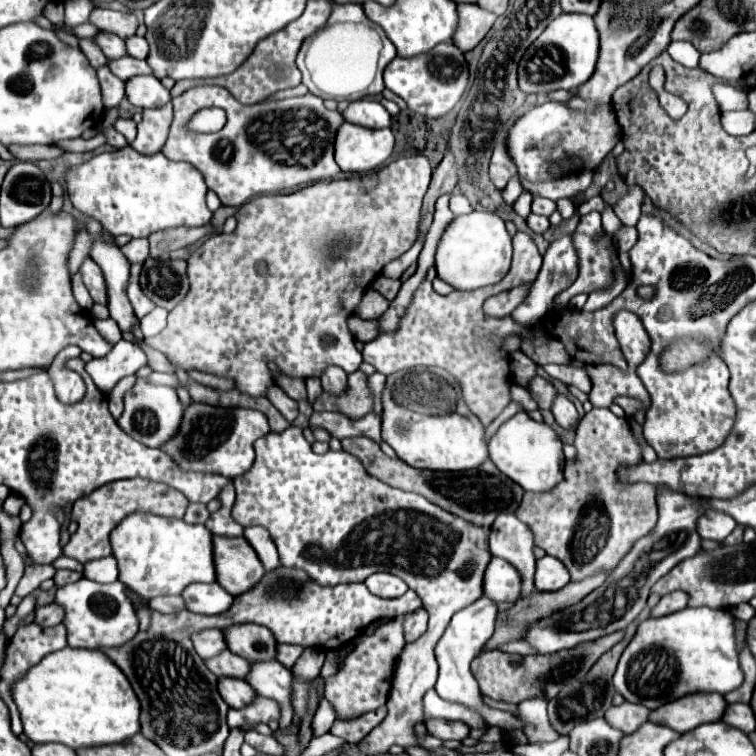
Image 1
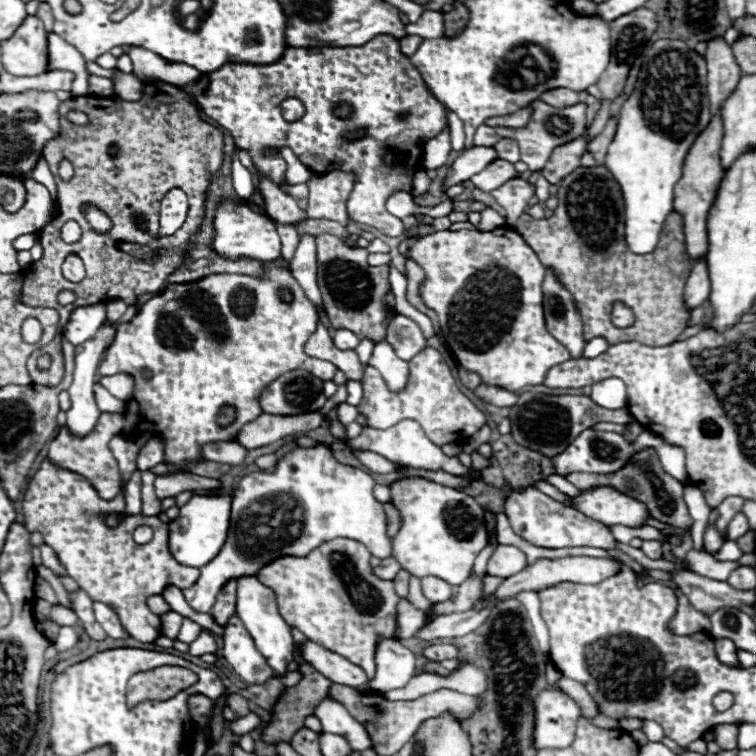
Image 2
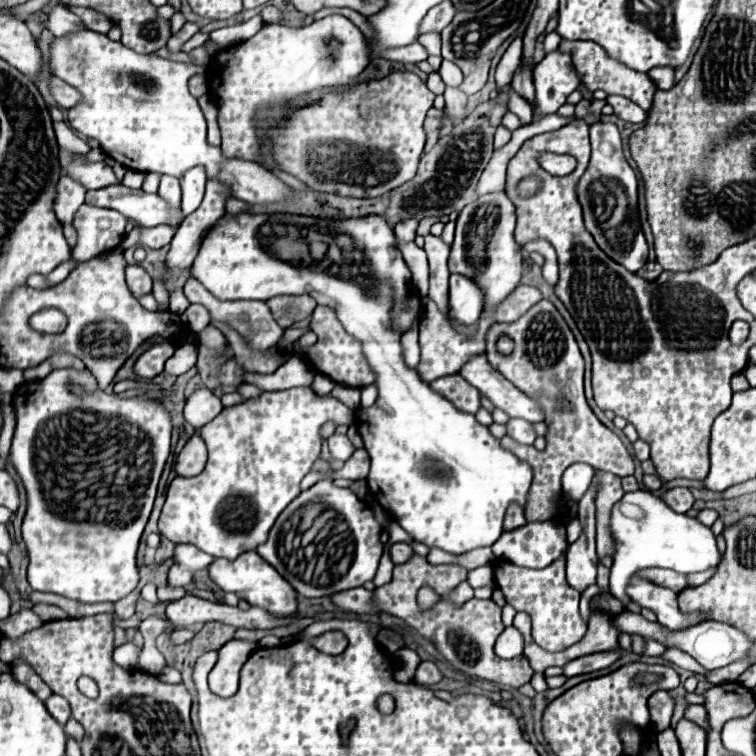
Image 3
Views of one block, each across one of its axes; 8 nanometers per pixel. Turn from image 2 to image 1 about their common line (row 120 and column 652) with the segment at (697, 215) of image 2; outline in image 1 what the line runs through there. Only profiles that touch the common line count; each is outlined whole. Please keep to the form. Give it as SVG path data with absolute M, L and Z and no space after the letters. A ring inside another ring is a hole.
M698 692L698 694L686 694L686 698L678 698L676 702L666 702L666 706L652 710L648 720L684 734L700 724L718 722L724 710L726 710L726 700L722 694Z

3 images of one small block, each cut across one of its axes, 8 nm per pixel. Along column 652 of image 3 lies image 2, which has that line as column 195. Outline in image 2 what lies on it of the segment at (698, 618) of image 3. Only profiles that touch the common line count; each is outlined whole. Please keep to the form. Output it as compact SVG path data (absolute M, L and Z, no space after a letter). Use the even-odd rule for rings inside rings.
M324 446L290 450L288 454L284 454L284 456L278 460L276 470L274 470L272 474L258 472L258 474L248 474L248 476L244 476L244 478L240 480L238 488L232 492L232 516L230 516L232 522L230 522L230 536L228 536L226 544L222 546L222 552L218 552L218 556L216 556L214 560L210 560L210 564L206 564L206 566L200 568L200 578L196 580L194 586L190 586L190 588L184 590L184 598L188 600L188 604L190 604L196 612L210 612L212 606L214 606L214 602L216 602L218 590L220 590L230 578L252 576L252 574L256 574L262 566L270 564L272 560L276 560L276 558L280 558L280 556L306 556L308 552L312 552L314 548L318 548L318 544L328 542L328 540L334 540L334 538L352 538L352 540L358 540L358 542L362 542L362 544L368 548L368 552L370 552L372 556L376 556L376 558L380 558L380 560L388 558L388 556L392 554L392 542L390 542L390 538L386 536L386 514L384 514L384 510L382 510L382 504L380 504L380 502L374 498L374 494L372 494L374 486L376 486L376 482L372 480L372 476L370 476L368 472L364 472L364 470L360 470L360 468L352 468L352 466L344 466L344 464L336 462L334 456L332 456L332 454L328 452L328 448L324 448Z

